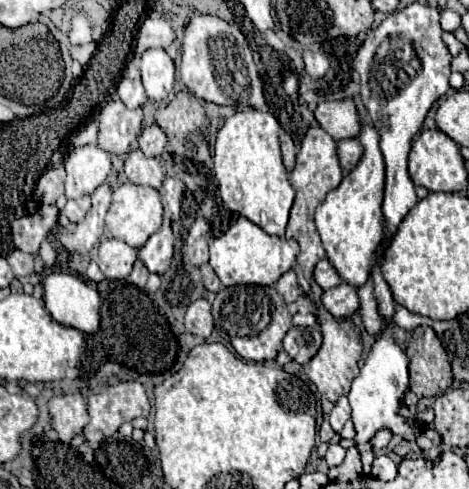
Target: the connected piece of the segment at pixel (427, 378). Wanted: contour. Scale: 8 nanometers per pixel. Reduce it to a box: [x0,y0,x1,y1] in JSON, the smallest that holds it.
[407,326,451,398]

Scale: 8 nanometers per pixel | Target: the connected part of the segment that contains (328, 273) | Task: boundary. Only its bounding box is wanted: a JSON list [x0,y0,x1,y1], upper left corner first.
[313,258,341,290]

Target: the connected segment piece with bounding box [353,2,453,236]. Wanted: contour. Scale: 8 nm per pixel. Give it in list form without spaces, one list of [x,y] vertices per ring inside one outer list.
[[[419,2],[389,14],[375,30],[369,30],[353,58],[353,68],[361,76],[361,100],[381,136],[379,146],[387,168],[383,216],[389,236],[417,202],[415,186],[407,174],[407,154],[429,108],[449,90],[451,60],[453,56],[441,40],[439,12]]]

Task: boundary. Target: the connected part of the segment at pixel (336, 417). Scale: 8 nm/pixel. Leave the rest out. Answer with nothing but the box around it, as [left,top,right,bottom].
[329,395,351,434]

